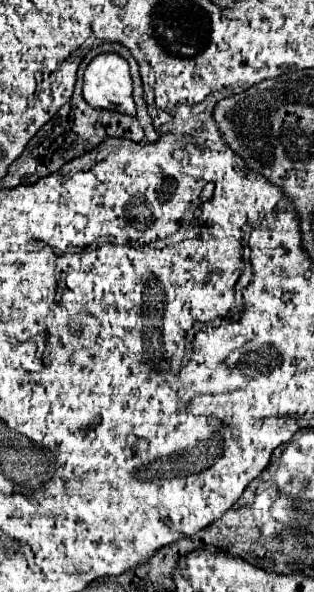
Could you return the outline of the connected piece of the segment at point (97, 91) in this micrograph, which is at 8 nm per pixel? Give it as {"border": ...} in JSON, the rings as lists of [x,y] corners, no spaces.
{"border":[[[116,53],[98,55],[84,71],[84,99],[94,109],[136,117],[132,77],[126,59]]]}

